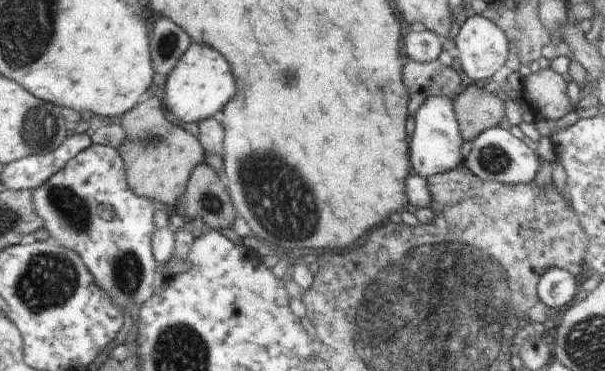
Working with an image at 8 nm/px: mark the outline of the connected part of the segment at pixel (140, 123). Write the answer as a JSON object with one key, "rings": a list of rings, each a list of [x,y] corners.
{"rings":[[[147,97],[136,108],[125,112],[119,120],[124,129],[125,141],[118,147],[118,151],[125,161],[127,180],[130,188],[141,197],[149,197],[150,200],[157,200],[166,206],[178,207],[185,199],[186,182],[189,182],[190,175],[196,170],[199,164],[205,162],[204,150],[196,136],[188,134],[181,127],[170,124],[160,108],[160,102],[156,97]]]}

